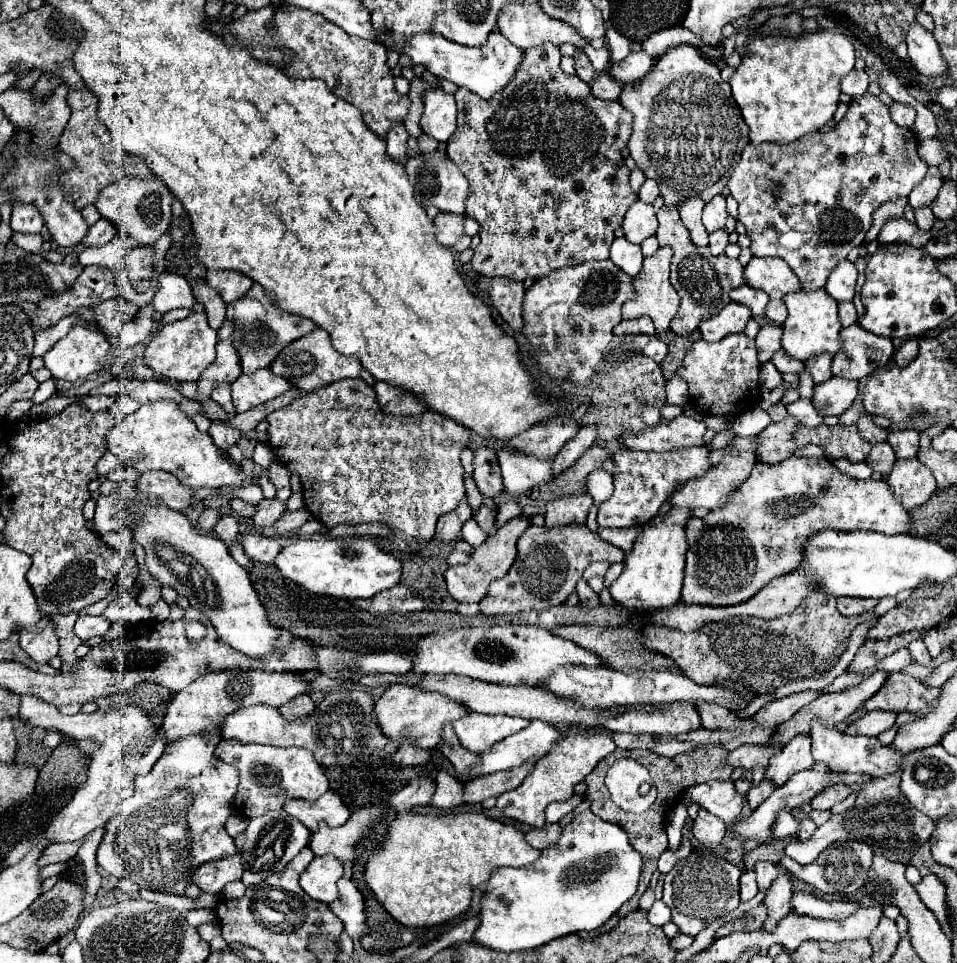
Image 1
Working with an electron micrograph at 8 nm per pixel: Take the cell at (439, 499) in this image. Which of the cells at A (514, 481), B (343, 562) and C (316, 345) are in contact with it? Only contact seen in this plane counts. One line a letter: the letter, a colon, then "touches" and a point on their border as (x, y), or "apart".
A: apart
B: touches (393, 551)
C: touches (331, 383)

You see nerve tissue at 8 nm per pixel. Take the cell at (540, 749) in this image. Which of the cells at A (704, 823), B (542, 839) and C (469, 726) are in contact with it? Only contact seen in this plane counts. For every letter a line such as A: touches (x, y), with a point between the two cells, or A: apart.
A: apart
B: apart
C: touches (507, 737)

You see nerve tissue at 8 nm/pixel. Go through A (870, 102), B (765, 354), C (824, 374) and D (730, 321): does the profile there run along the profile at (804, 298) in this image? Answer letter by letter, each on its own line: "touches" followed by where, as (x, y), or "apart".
A: touches (811, 290)
B: touches (781, 336)
C: touches (817, 355)
D: apart

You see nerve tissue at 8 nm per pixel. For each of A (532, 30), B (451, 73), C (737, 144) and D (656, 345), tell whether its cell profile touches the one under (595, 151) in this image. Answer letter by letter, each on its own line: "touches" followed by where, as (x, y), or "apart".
A: touches (542, 45)
B: touches (499, 91)
C: touches (632, 120)
D: apart

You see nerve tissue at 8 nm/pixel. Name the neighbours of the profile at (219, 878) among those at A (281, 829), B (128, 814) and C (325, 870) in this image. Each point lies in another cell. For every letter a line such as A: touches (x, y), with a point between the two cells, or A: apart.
A: touches (242, 864)
B: touches (210, 862)
C: apart

